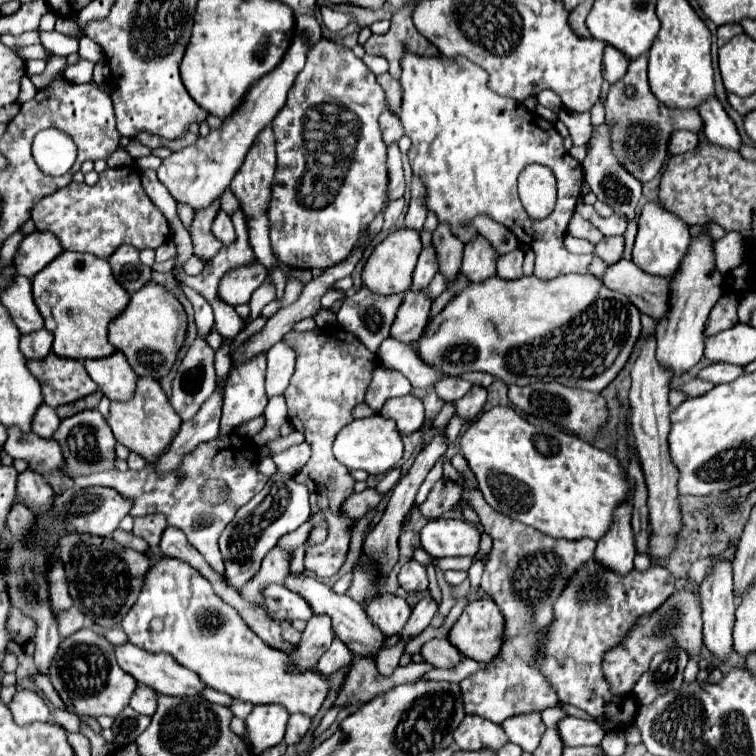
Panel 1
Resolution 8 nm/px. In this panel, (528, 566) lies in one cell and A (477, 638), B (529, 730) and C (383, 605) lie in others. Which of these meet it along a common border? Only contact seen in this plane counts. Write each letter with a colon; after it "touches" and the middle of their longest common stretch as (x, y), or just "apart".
A: touches (503, 624)
B: touches (520, 714)
C: apart

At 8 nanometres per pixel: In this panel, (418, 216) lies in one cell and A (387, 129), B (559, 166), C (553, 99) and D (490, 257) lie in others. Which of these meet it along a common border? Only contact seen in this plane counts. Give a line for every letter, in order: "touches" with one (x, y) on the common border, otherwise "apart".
A: apart
B: touches (423, 187)
C: apart
D: apart

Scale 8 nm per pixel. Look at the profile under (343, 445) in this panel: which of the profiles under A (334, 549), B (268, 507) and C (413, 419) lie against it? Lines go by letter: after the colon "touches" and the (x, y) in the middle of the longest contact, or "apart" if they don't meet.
A: touches (333, 444)
B: apart
C: touches (393, 421)

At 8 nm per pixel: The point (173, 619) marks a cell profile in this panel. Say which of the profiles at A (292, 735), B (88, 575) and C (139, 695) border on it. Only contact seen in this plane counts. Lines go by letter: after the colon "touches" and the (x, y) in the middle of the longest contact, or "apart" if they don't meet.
A: touches (302, 714)
B: touches (137, 596)
C: apart

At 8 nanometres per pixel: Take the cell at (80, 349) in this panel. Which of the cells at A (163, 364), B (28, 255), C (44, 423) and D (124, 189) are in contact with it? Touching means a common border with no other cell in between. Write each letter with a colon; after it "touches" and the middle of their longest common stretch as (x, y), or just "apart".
A: touches (111, 320)
B: touches (47, 264)
C: apart
D: touches (86, 252)

